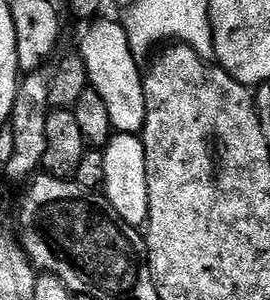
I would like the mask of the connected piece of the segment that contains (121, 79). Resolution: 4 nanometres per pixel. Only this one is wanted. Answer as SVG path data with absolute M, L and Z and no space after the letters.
M104 16L90 21L89 26L81 34L81 43L75 46L76 53L81 55L83 64L87 64L87 76L92 89L99 92L103 104L111 112L111 120L115 124L121 122L137 122L143 124L147 120L147 100L145 99L145 80L143 66L131 52L131 44L127 40L127 32L120 21L112 22Z

